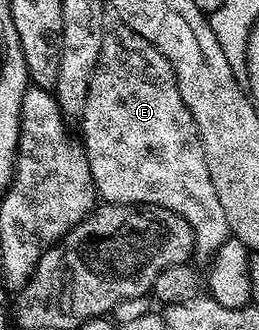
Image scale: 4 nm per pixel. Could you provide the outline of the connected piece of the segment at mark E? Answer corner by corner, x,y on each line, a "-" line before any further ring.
123,26
105,31
102,52
94,74
90,78
86,106
82,117
84,152
90,162
90,174
96,183
101,201
110,204
153,204
166,210
174,210
194,230
195,259
207,261
230,238
226,210
218,202
210,170
206,170
206,154
202,154
202,142
198,138
198,126
178,94
178,82
174,70
166,58
142,34

